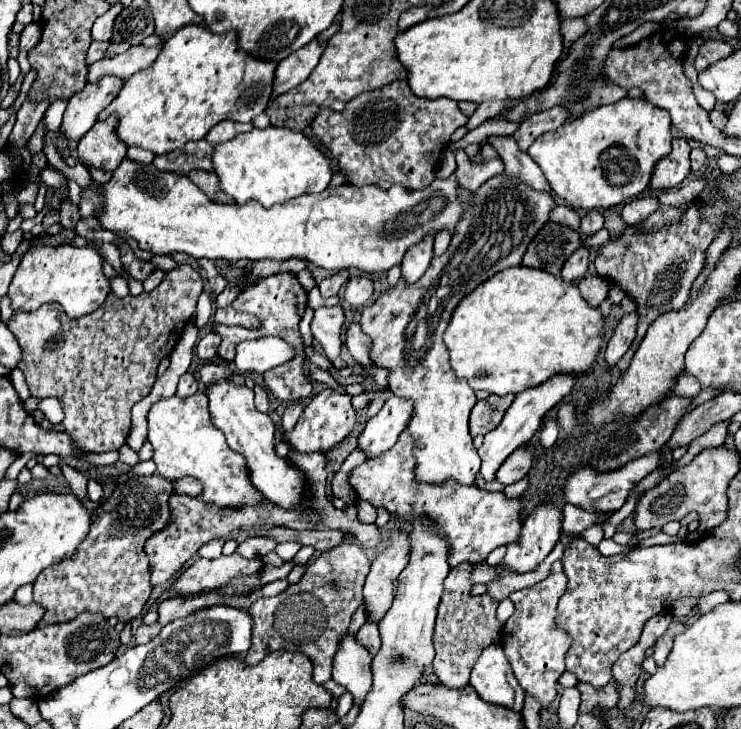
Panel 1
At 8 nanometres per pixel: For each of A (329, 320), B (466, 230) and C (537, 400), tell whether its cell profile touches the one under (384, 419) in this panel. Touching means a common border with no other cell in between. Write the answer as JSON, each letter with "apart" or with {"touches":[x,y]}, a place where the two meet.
{"A":"apart","B":{"touches":[411,403]},"C":"apart"}

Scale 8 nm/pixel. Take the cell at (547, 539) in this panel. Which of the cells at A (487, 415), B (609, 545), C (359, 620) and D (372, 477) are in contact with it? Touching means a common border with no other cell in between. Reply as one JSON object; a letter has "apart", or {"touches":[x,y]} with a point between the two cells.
{"A":"apart","B":"apart","C":"apart","D":{"touches":[519,534]}}

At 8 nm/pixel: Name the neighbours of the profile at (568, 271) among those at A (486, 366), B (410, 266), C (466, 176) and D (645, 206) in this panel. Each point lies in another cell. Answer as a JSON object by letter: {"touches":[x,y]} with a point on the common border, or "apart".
{"A":{"touches":[566,281]},"B":"apart","C":"apart","D":"apart"}

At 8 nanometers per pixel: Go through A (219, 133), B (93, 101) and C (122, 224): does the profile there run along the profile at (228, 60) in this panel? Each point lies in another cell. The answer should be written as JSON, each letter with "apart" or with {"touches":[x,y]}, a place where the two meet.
{"A":{"touches":[225,119]},"B":{"touches":[103,109]},"C":{"touches":[117,166]}}

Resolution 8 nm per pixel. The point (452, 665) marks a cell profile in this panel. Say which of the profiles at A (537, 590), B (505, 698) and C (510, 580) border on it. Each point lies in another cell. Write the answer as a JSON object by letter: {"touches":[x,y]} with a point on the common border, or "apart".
{"A":{"touches":[500,633]},"B":{"touches":[477,658]},"C":{"touches":[492,596]}}

